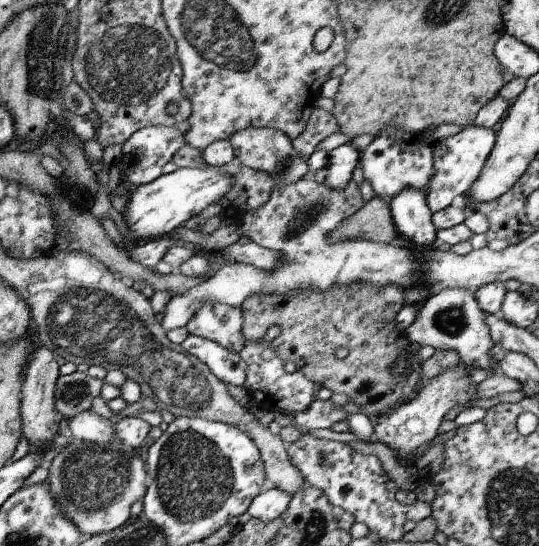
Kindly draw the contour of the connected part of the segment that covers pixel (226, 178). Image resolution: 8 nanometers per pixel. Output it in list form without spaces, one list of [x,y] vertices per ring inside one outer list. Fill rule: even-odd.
[[[208,165],[208,168],[180,168],[171,174],[161,175],[154,182],[129,191],[128,210],[123,217],[130,232],[139,241],[172,234],[174,228],[190,220],[212,203],[222,204],[226,192],[232,188],[232,176],[223,166]]]

